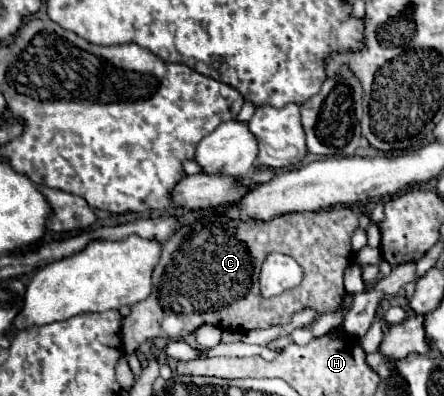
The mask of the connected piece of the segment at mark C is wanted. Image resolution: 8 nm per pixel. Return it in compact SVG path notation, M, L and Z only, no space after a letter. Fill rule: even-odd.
M334 207L318 213L290 213L284 217L276 217L272 221L230 221L224 217L204 217L188 223L182 227L176 235L172 235L162 245L162 255L158 261L158 267L152 273L152 293L148 299L136 303L130 309L130 315L124 317L122 323L122 347L124 353L134 353L136 347L148 339L154 337L172 337L180 339L190 335L202 325L216 325L220 329L232 329L238 333L278 325L278 323L290 323L290 319L302 311L302 309L314 309L318 315L334 313L340 309L342 297L344 297L344 283L342 275L346 265L350 263L348 257L354 257L350 237L358 229L358 215L352 213L346 207ZM268 253L286 253L292 255L292 259L298 261L298 265L304 269L302 283L286 291L278 297L264 299L258 291L258 271Z

